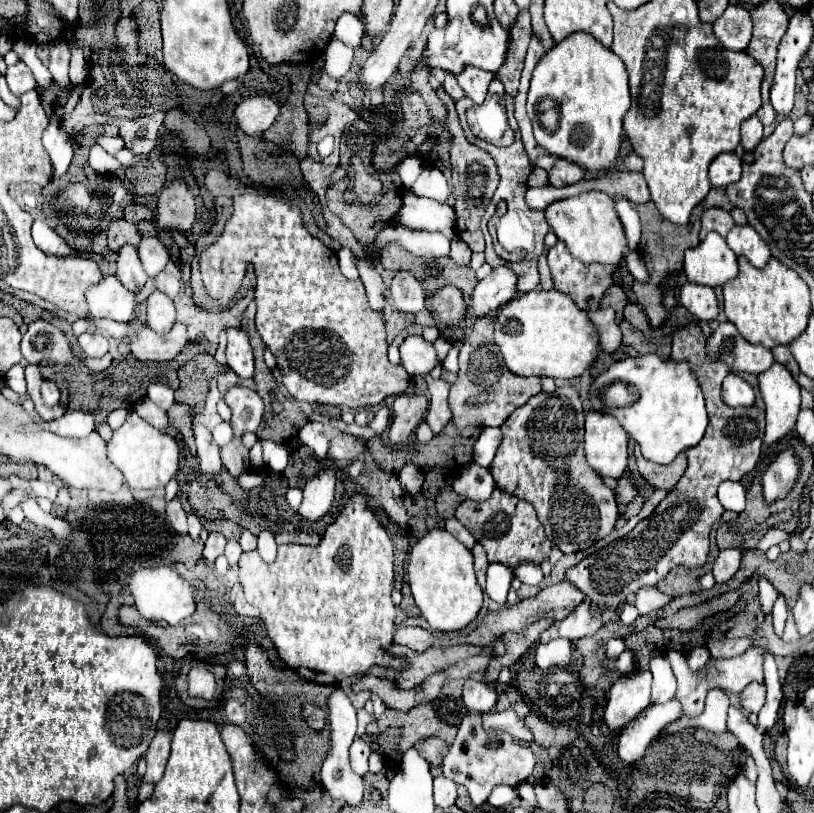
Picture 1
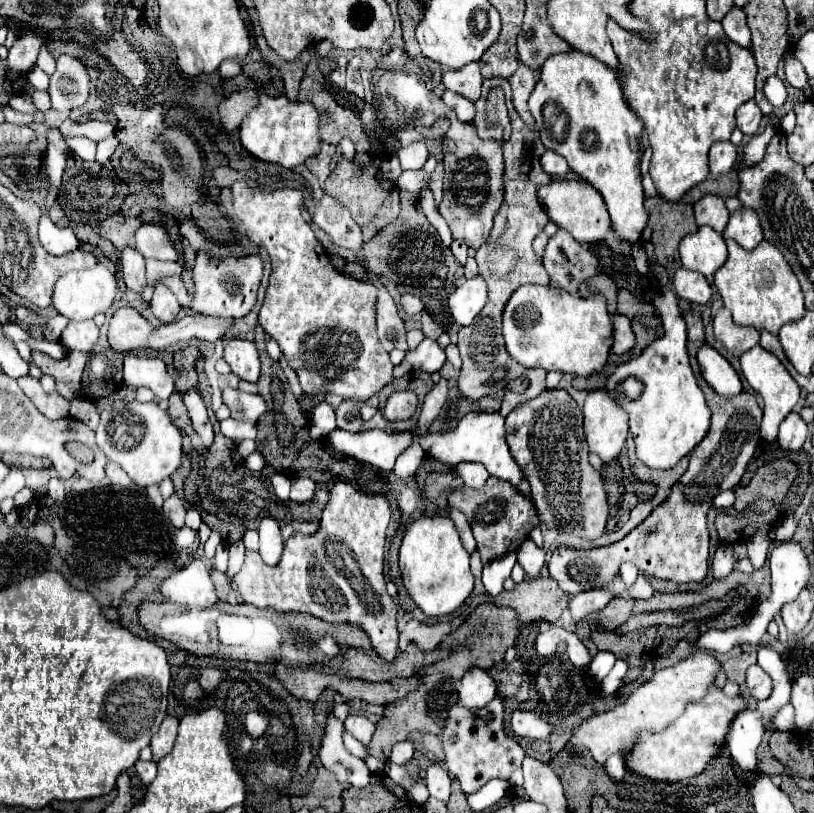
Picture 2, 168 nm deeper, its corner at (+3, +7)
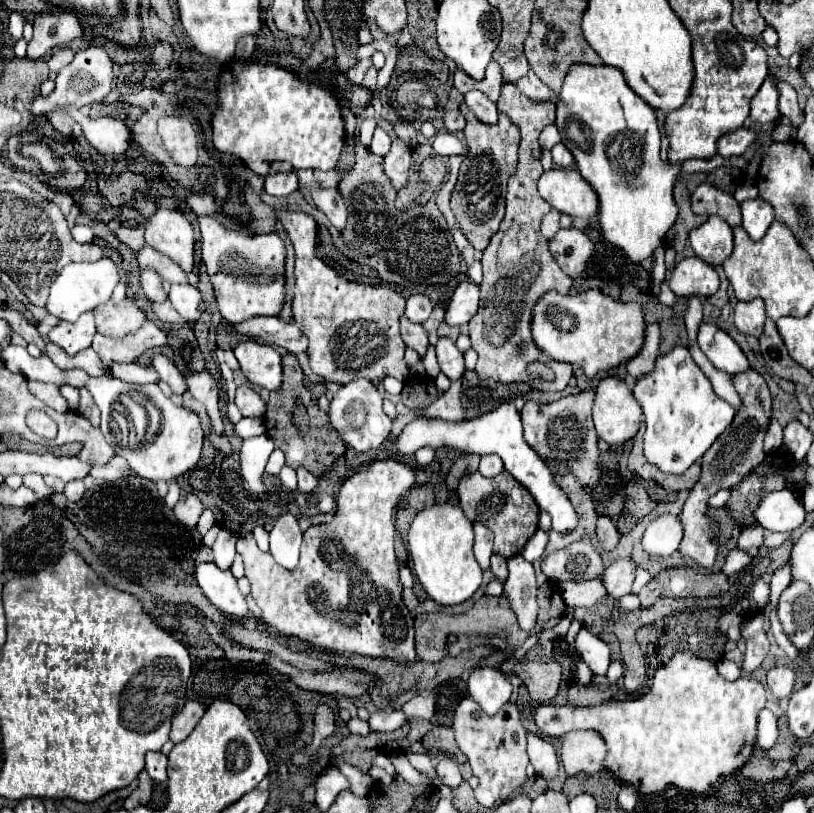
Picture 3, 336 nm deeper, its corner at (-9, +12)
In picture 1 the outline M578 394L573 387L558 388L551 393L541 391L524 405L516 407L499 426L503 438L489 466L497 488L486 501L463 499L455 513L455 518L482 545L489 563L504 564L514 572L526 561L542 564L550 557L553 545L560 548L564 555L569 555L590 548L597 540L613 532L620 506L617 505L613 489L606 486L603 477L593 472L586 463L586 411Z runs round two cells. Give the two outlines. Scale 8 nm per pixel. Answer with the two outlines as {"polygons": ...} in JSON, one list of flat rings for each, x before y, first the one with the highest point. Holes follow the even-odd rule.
{"polygons":[[[573,387,558,388,551,393,541,391,528,399,524,405,516,407,499,426,503,438,489,466,489,472,498,489,532,504,538,520,544,527,546,538,552,545,560,548,564,555,586,550,596,544,597,540,613,532,620,507,617,505,613,489,606,486,603,477,593,472,586,463,586,411,578,394]],[[496,488,489,500,472,501,463,499,456,508,457,518,474,535,476,542,484,548,489,563,504,564,510,571,516,571,523,562,542,564,552,551,552,543,545,536,545,530,538,520,532,504]]]}

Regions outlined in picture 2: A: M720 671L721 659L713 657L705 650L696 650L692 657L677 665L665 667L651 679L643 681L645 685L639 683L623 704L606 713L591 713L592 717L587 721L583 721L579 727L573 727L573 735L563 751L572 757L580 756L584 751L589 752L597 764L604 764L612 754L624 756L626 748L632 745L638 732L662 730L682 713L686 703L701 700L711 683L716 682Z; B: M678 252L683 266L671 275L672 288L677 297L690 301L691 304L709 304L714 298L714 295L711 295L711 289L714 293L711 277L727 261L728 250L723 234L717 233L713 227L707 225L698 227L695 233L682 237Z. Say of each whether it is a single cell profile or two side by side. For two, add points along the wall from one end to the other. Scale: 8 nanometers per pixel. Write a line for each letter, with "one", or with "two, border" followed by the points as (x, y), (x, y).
A: one
B: two, border (682, 267), (696, 270), (710, 279)

